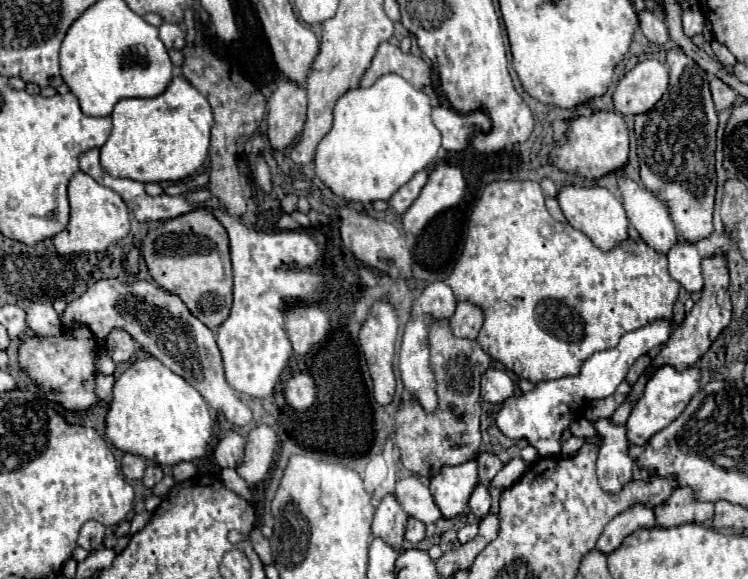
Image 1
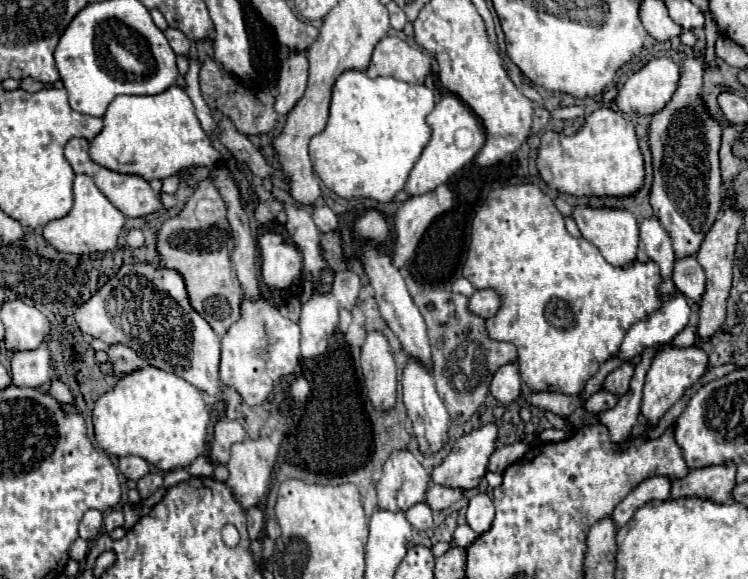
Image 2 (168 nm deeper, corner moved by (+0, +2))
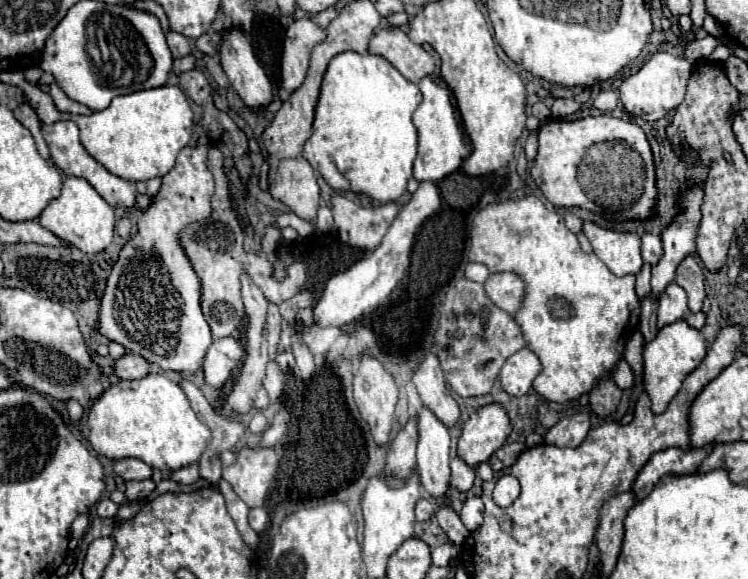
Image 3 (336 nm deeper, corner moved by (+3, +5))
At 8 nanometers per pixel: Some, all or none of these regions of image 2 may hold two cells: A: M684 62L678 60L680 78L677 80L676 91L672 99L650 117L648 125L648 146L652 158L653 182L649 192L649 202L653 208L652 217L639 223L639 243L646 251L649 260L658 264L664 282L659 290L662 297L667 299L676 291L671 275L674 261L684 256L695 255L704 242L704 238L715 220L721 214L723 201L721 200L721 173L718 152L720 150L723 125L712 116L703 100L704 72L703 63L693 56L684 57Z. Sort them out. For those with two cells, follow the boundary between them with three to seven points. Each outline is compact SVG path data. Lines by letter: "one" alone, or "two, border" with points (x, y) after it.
A: two, border (653, 214), (669, 235), (676, 258)

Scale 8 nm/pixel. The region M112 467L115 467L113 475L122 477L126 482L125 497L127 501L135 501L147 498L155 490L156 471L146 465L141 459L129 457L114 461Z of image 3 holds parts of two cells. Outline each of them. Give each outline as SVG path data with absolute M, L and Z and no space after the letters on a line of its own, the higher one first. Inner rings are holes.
M129 457L114 461L112 467L115 467L113 475L122 477L124 481L144 481L154 477L156 471L146 465L141 459Z
M155 477L144 481L126 481L127 489L125 489L124 494L127 497L127 501L147 498L155 490L156 483Z

